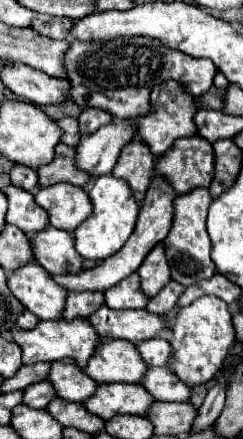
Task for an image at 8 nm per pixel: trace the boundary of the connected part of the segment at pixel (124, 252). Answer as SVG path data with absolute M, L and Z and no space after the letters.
M153 177L151 185L149 185L149 191L143 199L143 205L139 209L135 231L131 233L131 239L127 239L127 243L119 249L119 253L111 255L111 259L103 259L103 263L97 263L93 269L83 269L75 275L71 275L71 273L53 275L55 283L65 287L67 291L101 291L103 293L109 287L117 285L121 279L135 273L139 269L139 265L143 263L143 259L147 257L147 253L167 237L167 231L171 227L171 199L173 197L175 197L175 189L165 179Z

